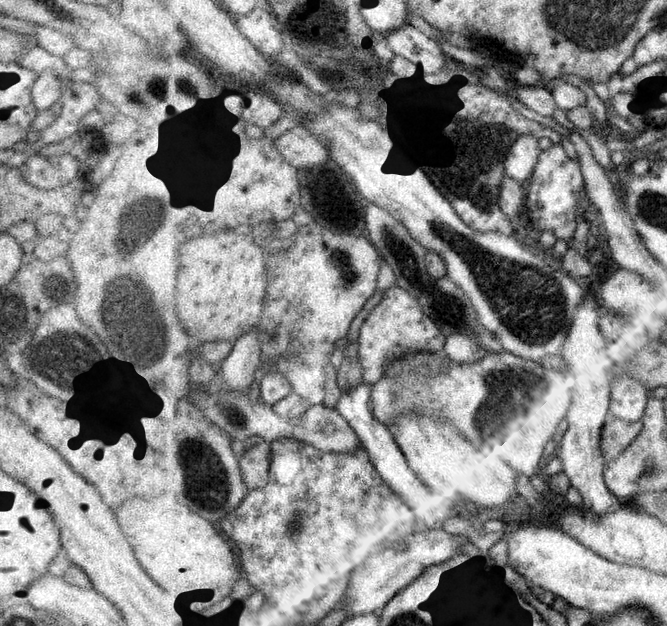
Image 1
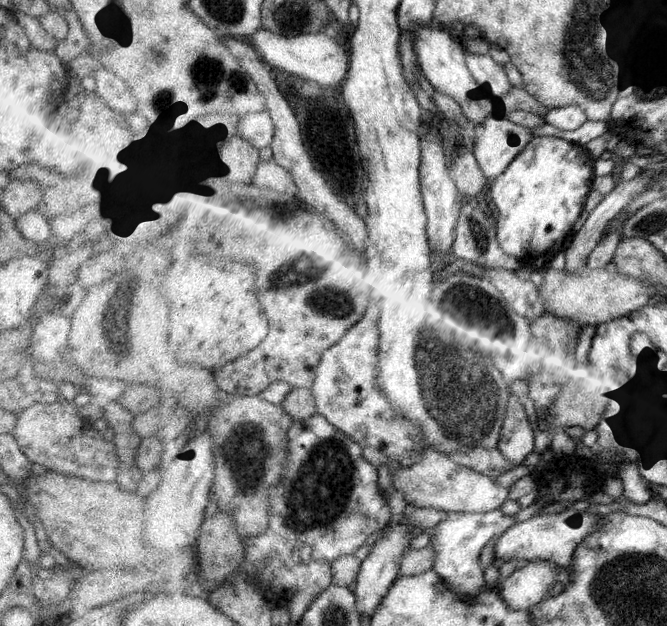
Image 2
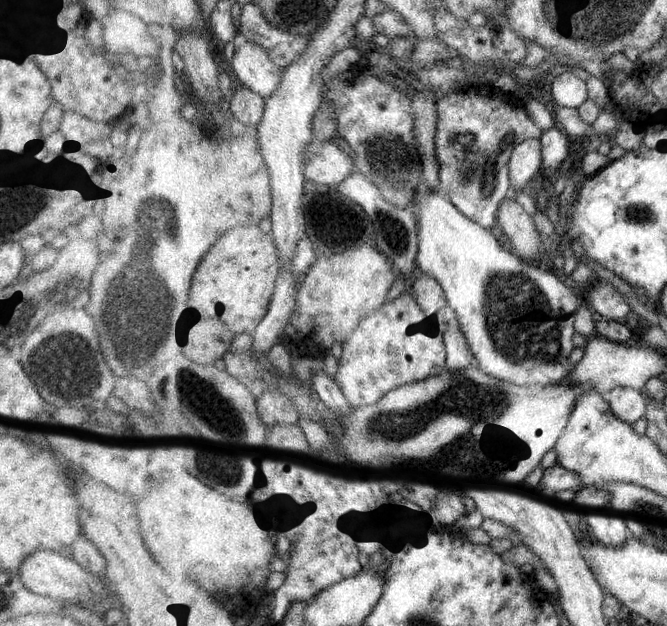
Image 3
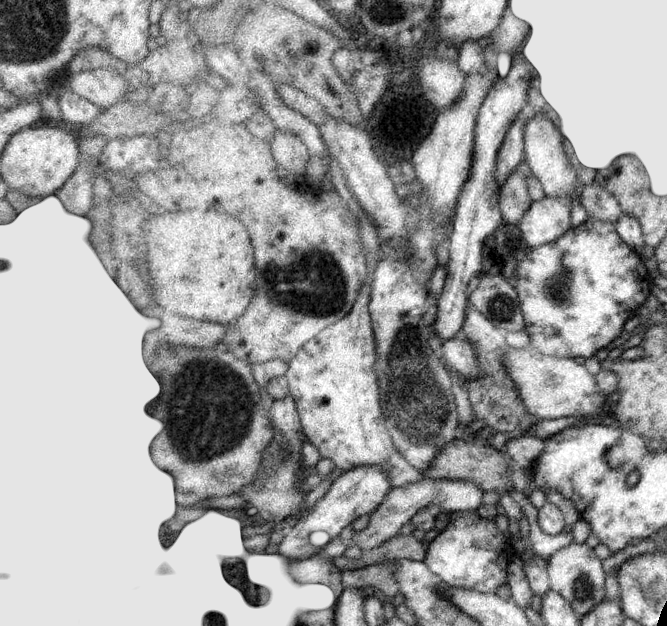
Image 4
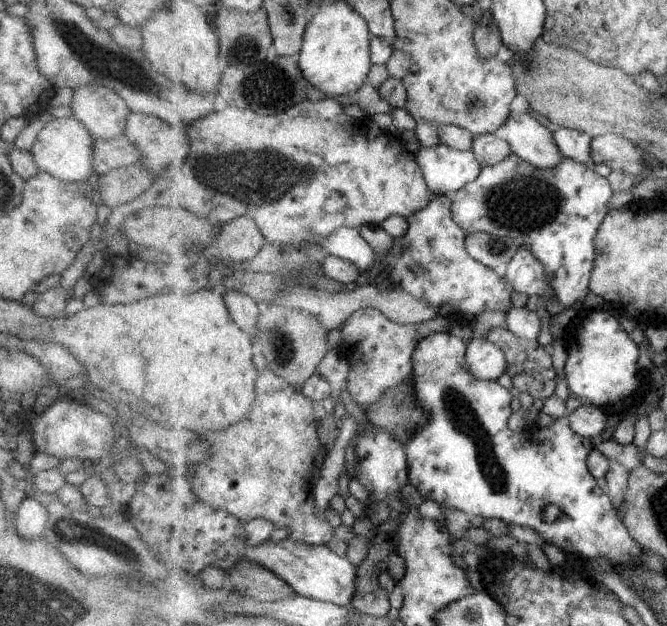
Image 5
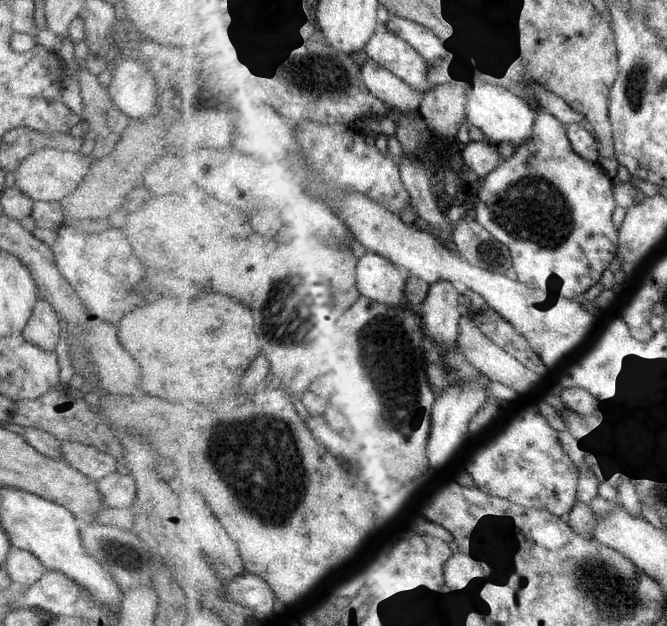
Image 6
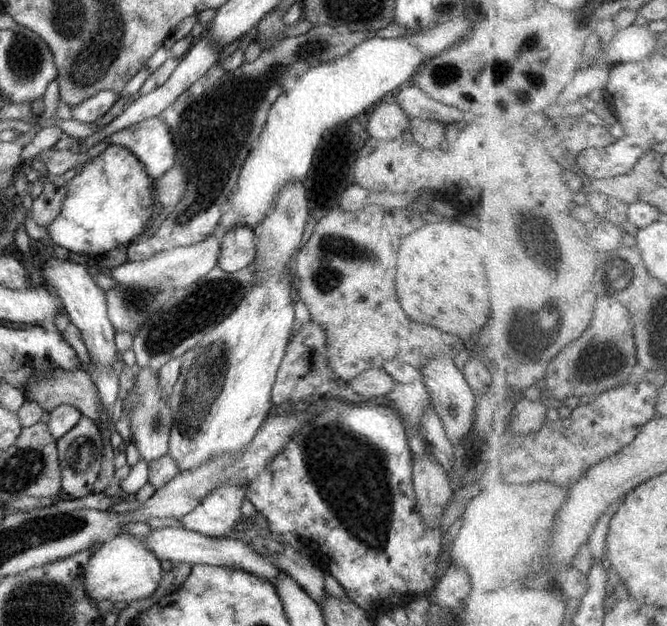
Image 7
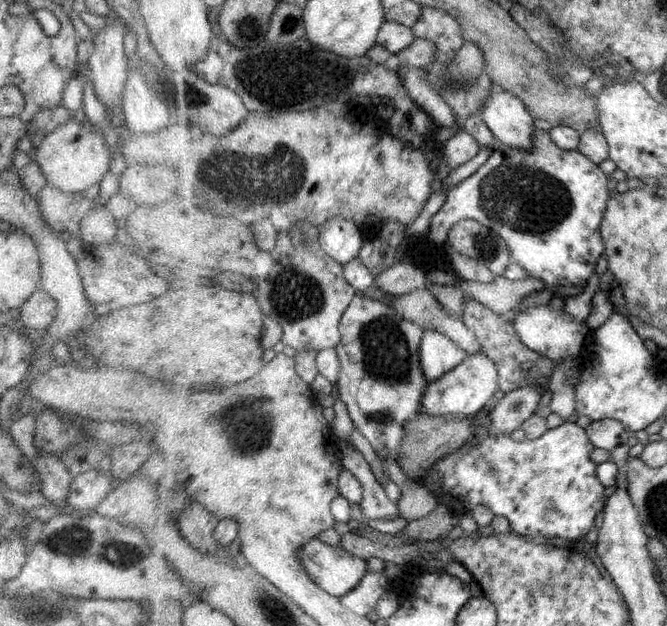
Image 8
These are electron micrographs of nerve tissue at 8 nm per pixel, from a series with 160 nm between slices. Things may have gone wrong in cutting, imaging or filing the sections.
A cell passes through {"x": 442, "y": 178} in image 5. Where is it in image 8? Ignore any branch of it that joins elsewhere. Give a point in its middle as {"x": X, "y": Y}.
{"x": 462, "y": 147}

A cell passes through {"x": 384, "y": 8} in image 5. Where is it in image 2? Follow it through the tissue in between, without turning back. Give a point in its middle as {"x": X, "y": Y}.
{"x": 491, "y": 76}

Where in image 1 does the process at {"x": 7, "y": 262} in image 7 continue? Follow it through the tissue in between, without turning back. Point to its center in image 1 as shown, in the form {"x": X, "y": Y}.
{"x": 628, "y": 294}

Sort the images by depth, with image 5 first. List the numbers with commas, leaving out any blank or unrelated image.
5, 8, 6, 4, 2, 7, 1, 3

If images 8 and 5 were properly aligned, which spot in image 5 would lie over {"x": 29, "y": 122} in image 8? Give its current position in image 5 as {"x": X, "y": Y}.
{"x": 14, "y": 127}

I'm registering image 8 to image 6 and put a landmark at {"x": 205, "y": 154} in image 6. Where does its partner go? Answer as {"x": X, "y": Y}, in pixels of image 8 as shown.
{"x": 201, "y": 147}

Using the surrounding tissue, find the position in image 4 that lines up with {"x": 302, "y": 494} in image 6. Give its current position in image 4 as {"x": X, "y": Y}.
{"x": 233, "y": 445}

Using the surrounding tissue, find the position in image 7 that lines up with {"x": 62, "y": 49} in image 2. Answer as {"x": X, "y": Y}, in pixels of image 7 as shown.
{"x": 600, "y": 57}

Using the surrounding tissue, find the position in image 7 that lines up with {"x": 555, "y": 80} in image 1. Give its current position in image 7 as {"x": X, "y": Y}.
{"x": 117, "y": 79}

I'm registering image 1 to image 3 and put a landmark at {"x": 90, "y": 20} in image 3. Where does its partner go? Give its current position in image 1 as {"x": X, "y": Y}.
{"x": 72, "y": 21}

